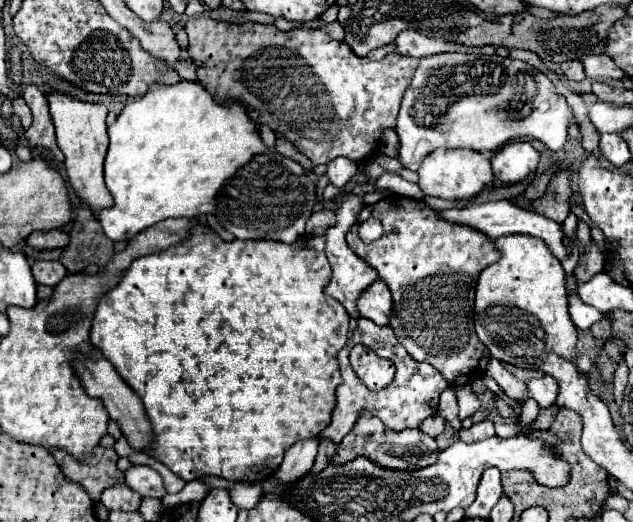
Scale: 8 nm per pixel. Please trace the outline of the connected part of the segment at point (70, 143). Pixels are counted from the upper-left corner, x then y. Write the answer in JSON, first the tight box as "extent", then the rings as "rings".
{"extent":[47,91,113,213],"rings":[[[49,91],[47,93],[49,101],[49,113],[55,125],[55,135],[57,135],[57,145],[65,155],[65,169],[69,183],[77,197],[91,207],[93,213],[97,213],[103,207],[113,205],[113,199],[105,187],[103,181],[103,159],[107,153],[107,107],[103,103],[89,103],[89,101],[79,101],[67,93],[61,91]]]}

